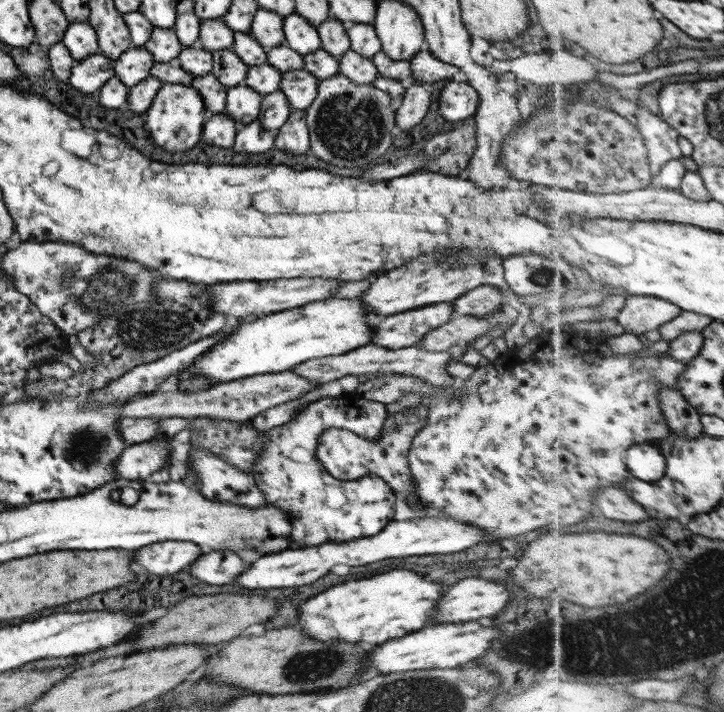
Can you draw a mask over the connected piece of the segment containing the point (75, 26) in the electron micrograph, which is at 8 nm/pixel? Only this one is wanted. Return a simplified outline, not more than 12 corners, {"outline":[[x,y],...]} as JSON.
{"outline":[[88,21],[68,23],[61,42],[77,62],[98,52]]}

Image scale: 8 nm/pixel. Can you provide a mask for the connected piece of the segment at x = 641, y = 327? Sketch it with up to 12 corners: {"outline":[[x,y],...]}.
{"outline":[[629,295],[616,317],[625,332],[658,330],[683,308],[657,297]]}

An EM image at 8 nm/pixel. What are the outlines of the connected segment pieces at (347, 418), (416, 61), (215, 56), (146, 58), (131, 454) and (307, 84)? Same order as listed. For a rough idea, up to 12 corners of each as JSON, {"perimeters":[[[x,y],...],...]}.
{"perimeters":[[[349,392],[261,431],[251,463],[267,504],[301,526],[291,550],[373,536],[395,497],[315,456],[328,428],[369,440],[389,415]],[[425,48],[410,58],[410,81],[429,87],[445,78],[458,81],[456,67]],[[232,49],[213,50],[210,74],[223,86],[244,83],[247,66]],[[131,46],[113,61],[116,78],[128,88],[150,77],[153,56]],[[169,439],[126,445],[115,478],[143,481],[165,468]],[[304,69],[281,73],[279,90],[290,110],[303,110],[318,81]]]}

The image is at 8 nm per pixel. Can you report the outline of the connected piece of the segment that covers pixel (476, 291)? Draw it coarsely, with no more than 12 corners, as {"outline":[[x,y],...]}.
{"outline":[[495,286],[472,288],[451,301],[454,315],[483,317],[501,307]]}

